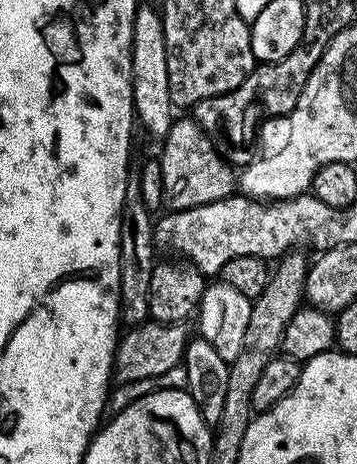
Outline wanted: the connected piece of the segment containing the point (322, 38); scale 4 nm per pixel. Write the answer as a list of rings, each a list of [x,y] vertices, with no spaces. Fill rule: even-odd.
[[[321,23],[321,35],[317,35],[317,31],[313,31],[313,27],[305,27],[299,45],[291,53],[287,53],[287,57],[283,57],[277,63],[257,63],[252,73],[243,81],[243,85],[239,85],[234,91],[229,91],[226,95],[216,95],[210,99],[199,101],[192,107],[192,118],[200,125],[202,131],[217,144],[221,154],[228,158],[230,164],[248,165],[253,162],[255,144],[259,139],[261,124],[265,122],[267,117],[284,115],[286,111],[295,109],[303,85],[309,74],[315,69],[315,65],[321,54],[324,53],[330,38],[331,32],[325,28],[325,23]]]

